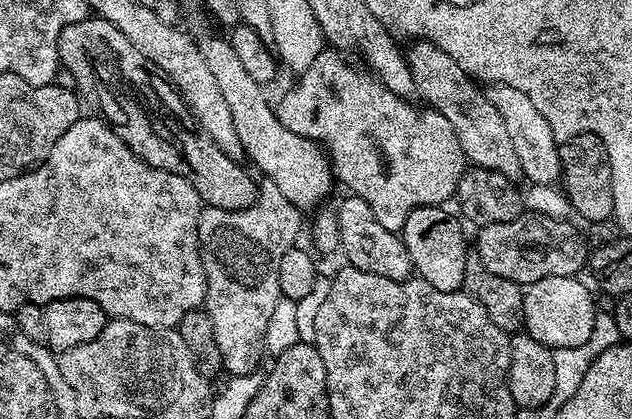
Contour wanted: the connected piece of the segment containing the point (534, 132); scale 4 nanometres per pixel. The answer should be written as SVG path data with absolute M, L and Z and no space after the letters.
M491 85L486 91L486 96L494 104L496 110L502 115L506 129L509 130L510 140L513 141L514 152L518 155L521 175L530 181L546 186L556 183L561 179L563 170L559 147L553 135L553 123L548 122L545 111L540 110L531 103L530 96L518 88L509 86Z

